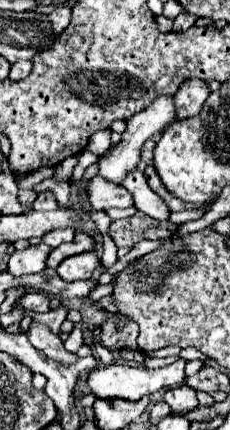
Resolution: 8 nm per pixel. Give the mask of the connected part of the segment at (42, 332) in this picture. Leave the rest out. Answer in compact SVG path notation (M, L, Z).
M31 322L27 336L29 336L29 342L33 342L33 346L39 348L41 352L45 352L45 356L49 356L51 360L57 360L57 362L61 362L65 366L75 364L79 360L77 354L65 350L65 346L59 340L59 336L53 334L53 332L49 332L47 326L41 326L37 322Z

